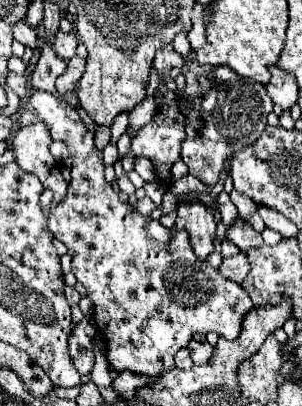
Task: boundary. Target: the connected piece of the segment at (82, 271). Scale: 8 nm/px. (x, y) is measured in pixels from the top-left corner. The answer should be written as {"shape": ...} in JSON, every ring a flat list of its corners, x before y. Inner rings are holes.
{"shape":[[34,91,28,97,28,105,22,107,18,125,26,127,30,123,44,121,52,133,52,139,64,141,72,157,72,179,68,185,68,195,64,201,48,215,48,227,58,241,62,241,72,251,72,273,86,287,88,299,94,305,94,323,98,335,106,339,106,359,116,371,142,373,146,377,158,377,160,373,174,367,174,355,178,349,186,347,194,333,218,333,226,339,236,339,242,331,242,321,246,313,254,309,246,291,224,279,208,261,198,261,186,231,170,231,150,217,138,215,128,203,122,203,118,193,104,179,102,151,94,147,92,133,82,123,74,107,60,103,52,93]]}

